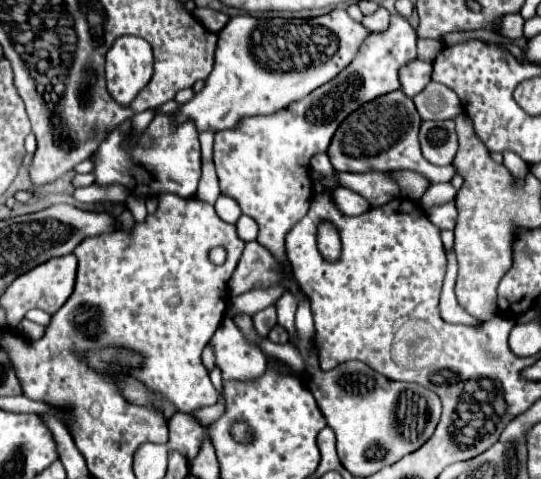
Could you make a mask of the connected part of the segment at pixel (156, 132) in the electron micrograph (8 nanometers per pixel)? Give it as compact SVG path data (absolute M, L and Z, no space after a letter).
M156 116L146 132L140 136L140 142L132 150L124 150L122 142L130 134L130 120L120 128L112 130L102 146L94 152L94 176L98 184L122 184L132 194L138 196L156 196L164 192L172 192L180 198L192 198L200 180L200 142L198 132L192 122L184 122L182 126L174 126L174 116Z

